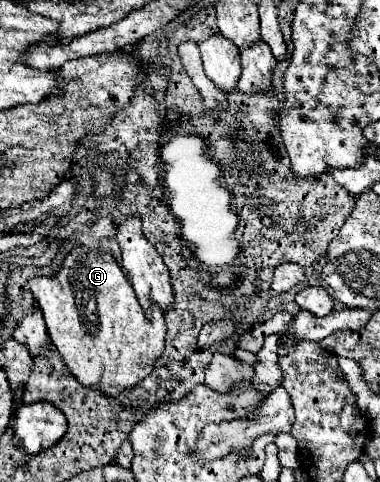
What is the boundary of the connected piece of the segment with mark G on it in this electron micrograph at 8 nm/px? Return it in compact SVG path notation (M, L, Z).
M74 247L56 277L34 277L28 287L44 315L50 343L84 387L116 397L146 379L164 353L162 309L154 307L152 321L146 319L124 271L106 251Z

